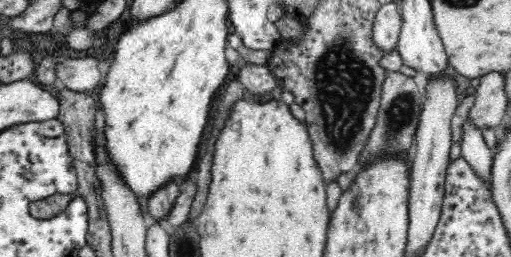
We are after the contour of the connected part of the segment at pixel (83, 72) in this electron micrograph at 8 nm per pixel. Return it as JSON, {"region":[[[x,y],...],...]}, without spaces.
{"region":[[[95,57],[69,58],[57,67],[57,85],[73,91],[93,91],[103,85],[101,61]]]}

